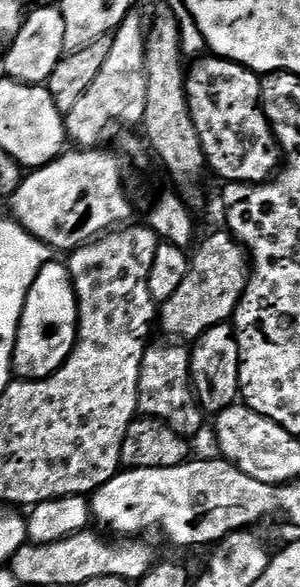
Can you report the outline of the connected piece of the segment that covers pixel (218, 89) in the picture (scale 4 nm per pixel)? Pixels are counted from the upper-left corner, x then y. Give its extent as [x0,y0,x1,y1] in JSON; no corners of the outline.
[186,54,280,184]

